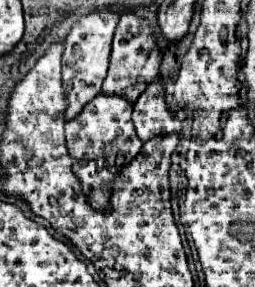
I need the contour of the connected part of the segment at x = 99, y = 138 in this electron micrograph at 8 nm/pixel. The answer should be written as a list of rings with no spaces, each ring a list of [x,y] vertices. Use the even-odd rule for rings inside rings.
[[[97,94],[91,102],[83,106],[83,110],[65,124],[65,136],[69,154],[73,158],[73,172],[85,186],[85,194],[89,194],[91,204],[97,210],[109,206],[109,182],[119,174],[125,162],[131,162],[143,142],[139,140],[133,122],[131,122],[133,102],[117,96],[117,94]]]

